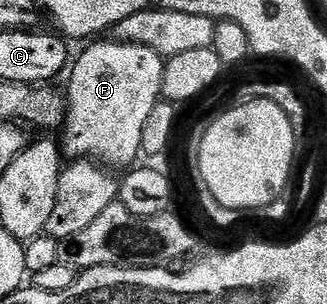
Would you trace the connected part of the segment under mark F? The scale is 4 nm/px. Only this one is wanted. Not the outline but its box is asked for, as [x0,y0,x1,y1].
[61,40,165,168]

